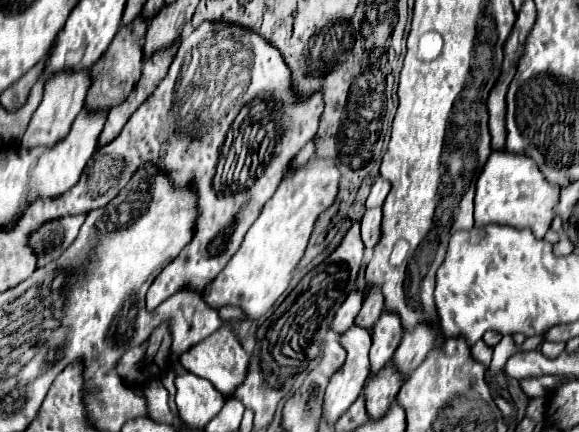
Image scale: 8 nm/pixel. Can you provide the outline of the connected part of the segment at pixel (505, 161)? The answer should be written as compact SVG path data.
M494 150L488 158L478 182L476 182L476 208L474 208L474 226L484 224L504 224L512 228L530 228L540 240L548 232L560 198L560 188L548 184L542 172L536 168L534 160L528 156L518 156L512 152Z

